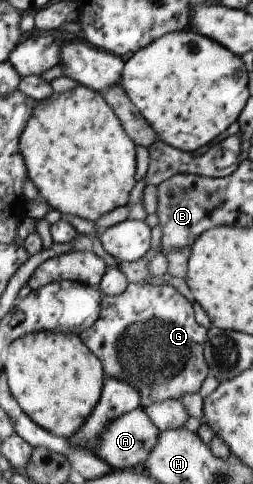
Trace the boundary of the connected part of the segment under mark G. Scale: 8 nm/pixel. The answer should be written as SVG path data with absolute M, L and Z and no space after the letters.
M140 281L128 283L118 296L101 295L98 318L85 330L79 339L100 361L105 379L116 379L129 384L139 394L139 406L168 399L181 399L184 395L198 392L202 380L207 376L203 357L206 329L196 323L191 303L171 285L152 285Z

